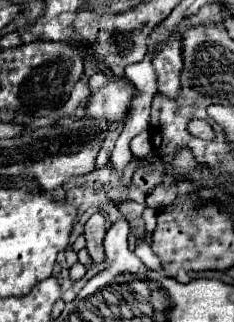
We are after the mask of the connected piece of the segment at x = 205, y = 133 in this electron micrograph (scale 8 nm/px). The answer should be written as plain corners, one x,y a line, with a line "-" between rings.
193,119
193,121
189,121
187,129
189,129
191,135
195,135
199,139
213,139
213,129
211,129
211,125
207,121

